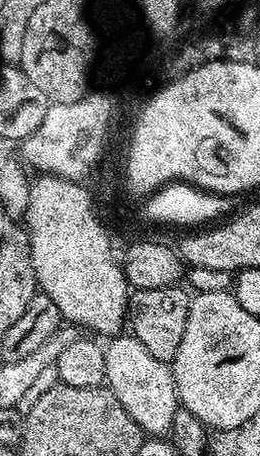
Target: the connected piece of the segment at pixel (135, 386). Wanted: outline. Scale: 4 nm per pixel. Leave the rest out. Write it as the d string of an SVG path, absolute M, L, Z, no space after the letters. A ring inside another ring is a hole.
M133 336L111 337L104 349L105 385L114 393L116 400L124 404L124 412L128 412L128 416L132 416L132 420L136 420L147 435L169 435L173 416L180 407L173 369L167 363L156 360L156 356L152 356L152 352L148 352L148 348L144 348L144 344Z

